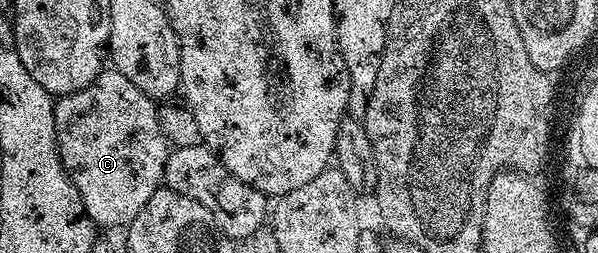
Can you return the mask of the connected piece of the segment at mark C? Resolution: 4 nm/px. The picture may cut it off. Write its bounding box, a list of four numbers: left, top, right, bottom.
[55,68,169,228]

